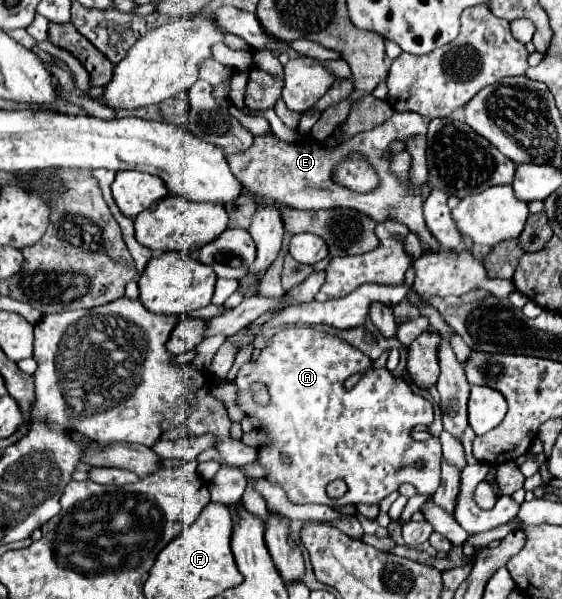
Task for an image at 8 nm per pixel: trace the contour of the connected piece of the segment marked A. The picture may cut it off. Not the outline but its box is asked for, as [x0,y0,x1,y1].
[236,326,442,506]

